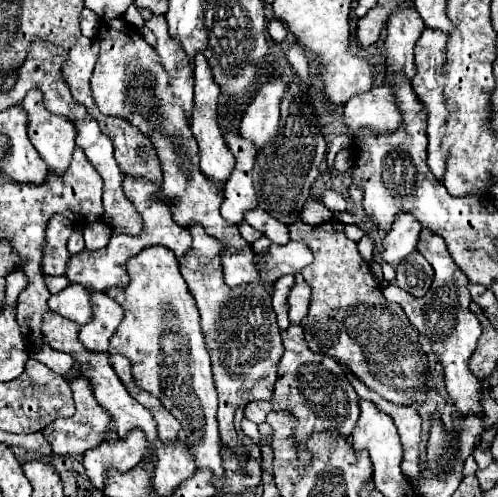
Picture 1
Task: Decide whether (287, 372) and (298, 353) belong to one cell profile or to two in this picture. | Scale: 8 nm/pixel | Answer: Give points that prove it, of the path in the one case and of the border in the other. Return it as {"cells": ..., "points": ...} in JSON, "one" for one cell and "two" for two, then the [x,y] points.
{"cells":"one","points":[[294,363]]}

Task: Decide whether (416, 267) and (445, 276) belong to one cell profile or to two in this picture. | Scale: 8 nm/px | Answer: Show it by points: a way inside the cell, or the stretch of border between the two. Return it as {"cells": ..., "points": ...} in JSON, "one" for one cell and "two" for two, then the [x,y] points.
{"cells":"two","points":[[394,284],[396,288],[405,290],[412,296],[422,297],[426,295],[426,292],[432,285],[435,272],[432,265],[417,251]]}

